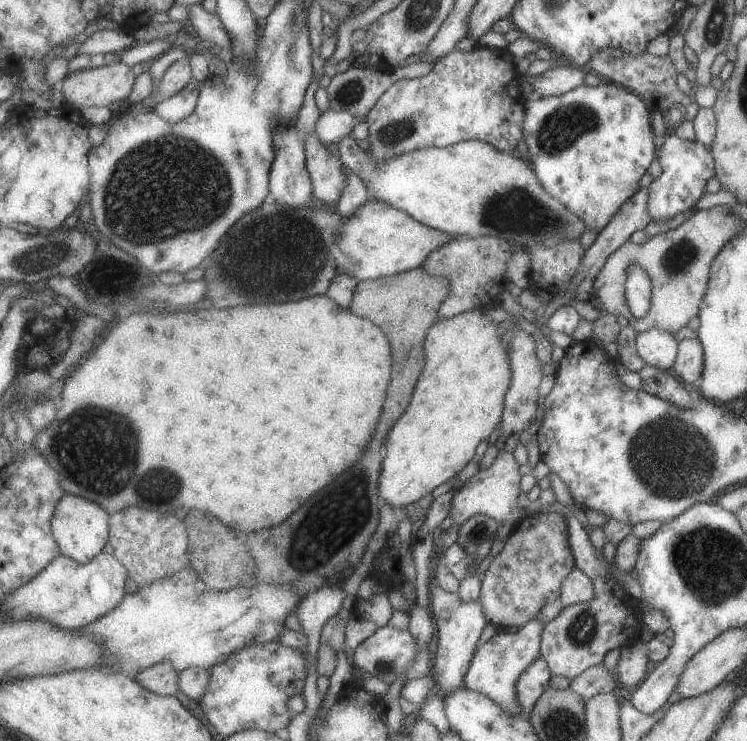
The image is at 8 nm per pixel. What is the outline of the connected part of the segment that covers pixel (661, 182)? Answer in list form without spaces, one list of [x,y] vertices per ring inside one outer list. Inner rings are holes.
[[[673,132],[664,137],[665,142],[657,156],[662,174],[651,182],[648,189],[648,214],[657,223],[693,209],[699,198],[707,192],[708,180],[716,176],[715,160],[710,148],[706,148],[702,142],[682,140]]]

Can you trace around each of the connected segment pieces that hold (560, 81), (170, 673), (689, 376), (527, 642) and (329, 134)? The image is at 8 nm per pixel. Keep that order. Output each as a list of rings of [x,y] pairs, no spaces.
[[[570,66],[550,68],[548,71],[534,77],[534,94],[532,100],[550,96],[562,96],[570,90],[585,84],[586,71]]]
[[[172,662],[155,664],[139,672],[136,678],[146,688],[161,695],[176,696],[181,690],[181,671]]]
[[[688,338],[679,342],[674,372],[688,384],[698,381],[704,368],[704,349],[697,338]]]
[[[536,619],[519,630],[498,632],[493,639],[484,643],[476,652],[472,668],[467,676],[467,686],[486,693],[514,716],[522,712],[524,706],[518,700],[518,682],[526,668],[530,668],[538,658],[543,656],[542,640],[546,626],[542,620]]]
[[[330,108],[323,112],[316,122],[315,132],[330,150],[334,150],[347,136],[352,134],[352,130],[360,122],[368,122],[368,118],[366,116],[358,118],[354,112],[336,112]]]

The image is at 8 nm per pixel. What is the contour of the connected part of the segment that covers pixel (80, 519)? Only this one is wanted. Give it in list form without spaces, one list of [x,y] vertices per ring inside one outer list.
[[[68,493],[58,507],[53,522],[54,532],[61,544],[63,554],[84,564],[100,556],[103,553],[102,550],[108,546],[108,542],[111,542],[111,516],[102,504]]]

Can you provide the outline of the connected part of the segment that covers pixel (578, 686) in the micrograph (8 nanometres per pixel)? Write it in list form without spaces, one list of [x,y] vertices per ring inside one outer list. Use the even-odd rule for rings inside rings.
[[[604,665],[587,668],[580,675],[572,678],[570,683],[570,688],[585,701],[600,693],[612,693],[615,690],[614,686],[616,682],[614,682],[611,671],[607,670]]]

